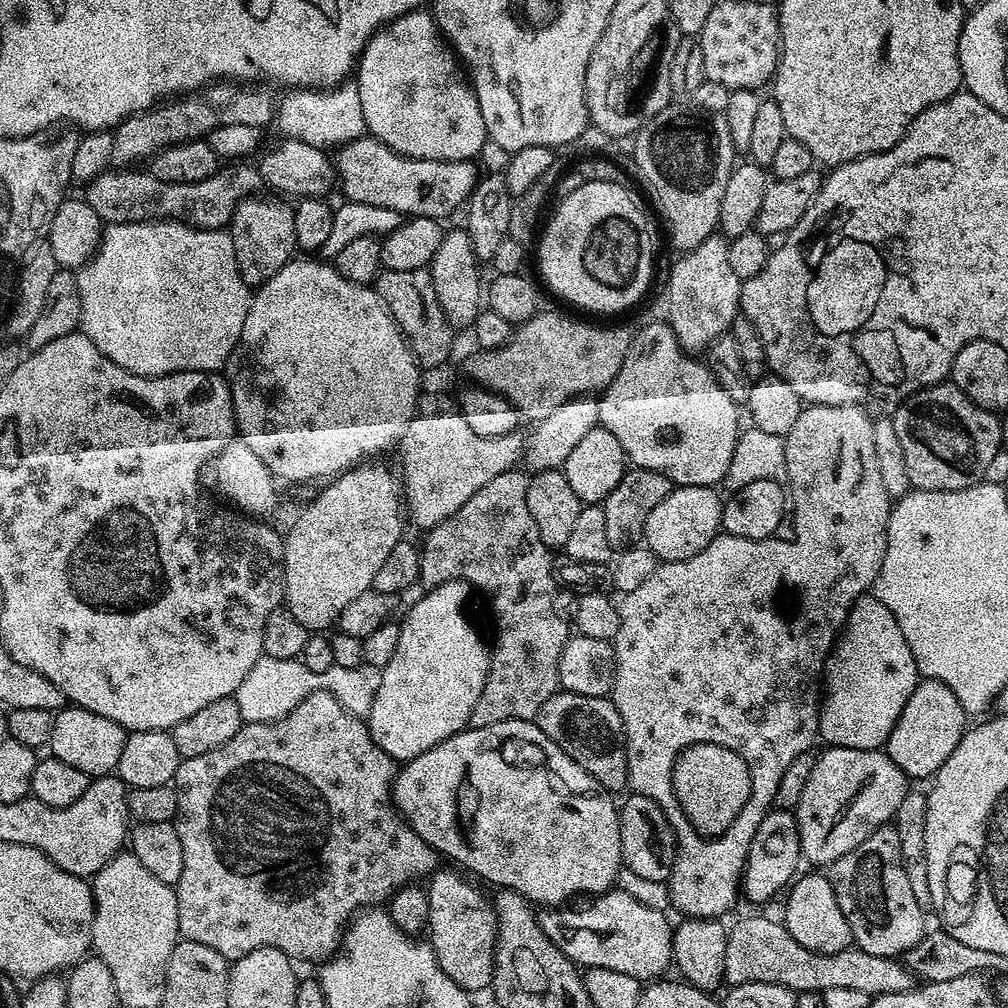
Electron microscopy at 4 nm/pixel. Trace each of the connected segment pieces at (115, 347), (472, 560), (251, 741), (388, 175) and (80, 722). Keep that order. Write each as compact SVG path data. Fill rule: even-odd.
M165 218L124 224L124 248L152 248L152 252L136 252L136 280L152 280L152 292L148 292L148 296L136 296L136 308L140 308L140 312L148 312L148 316L176 316L176 320L156 320L156 324L124 324L124 316L128 316L128 308L124 308L124 300L128 300L128 296L124 296L124 292L128 292L128 288L124 288L124 264L94 264L89 260L76 272L78 290L82 298L80 322L84 335L90 338L90 342L94 342L94 346L98 346L98 350L102 350L102 354L106 354L106 358L110 358L110 362L122 366L122 370L132 372L135 376L168 376L171 372L216 372L223 369L234 346L240 341L250 299L249 286L242 282L242 274L238 274L238 262L232 256L234 254L232 239L219 228L194 228L179 220Z
M513 470L511 472L503 472L498 474L498 478L493 478L491 482L486 482L486 486L482 486L482 490L478 490L478 494L474 494L470 498L470 502L466 502L466 506L462 506L462 510L458 510L454 514L450 514L450 518L446 518L438 526L427 529L428 536L422 543L420 548L420 579L419 583L425 589L436 588L442 583L442 575L440 576L440 568L445 573L445 577L453 580L462 580L467 582L473 589L481 588L488 595L488 600L492 603L492 620L496 623L496 641L490 644L490 663L488 666L488 677L482 686L482 694L478 694L478 702L474 702L472 716L470 719L471 727L485 728L486 726L494 726L498 722L506 722L507 720L530 720L535 721L538 710L542 710L542 702L546 702L546 698L550 698L560 688L560 679L558 678L558 658L562 654L562 650L566 646L570 635L570 624L560 617L560 612L556 609L556 595L558 589L556 579L552 576L553 553L546 546L546 542L542 542L542 538L538 534L538 526L534 526L534 517L530 514L530 509L526 506L526 490L530 476L527 471Z
M311 692L299 706L292 710L290 714L283 716L282 719L271 720L268 724L245 723L244 727L238 730L238 734L234 734L234 738L230 738L230 742L218 746L218 750L210 750L210 754L198 754L198 758L181 759L174 781L174 787L178 794L178 810L176 811L174 823L178 830L178 838L182 838L182 862L184 863L182 866L182 878L174 886L176 897L178 898L178 926L180 927L181 937L190 942L202 942L202 946L210 946L210 950L218 950L218 954L222 954L225 960L229 962L241 960L243 956L259 948L280 948L289 958L296 962L299 962L299 960L320 960L319 962L324 962L335 956L341 947L342 937L350 921L357 913L361 910L371 909L373 906L383 905L392 896L395 889L402 888L405 884L423 881L437 871L438 864L436 864L436 860L438 860L438 854L404 821L403 816L397 812L396 805L392 803L392 785L396 779L397 771L397 761L392 760L390 754L386 754L386 750L382 750L377 746L374 738L368 732L367 723L361 717L354 716L346 711L338 702L338 698L334 698L330 692Z
M363 135L359 139L341 144L334 156L335 175L338 188L344 191L343 199L353 204L386 206L386 210L398 210L401 217L425 216L431 220L443 221L455 208L463 209L468 197L476 189L478 179L477 165L472 160L419 160L409 156L399 156L390 146L373 136Z
M65 706L52 717L50 742L47 747L51 755L82 770L82 774L89 778L95 778L111 776L116 772L127 737L128 732L118 722L110 722L110 718L102 718L102 714L94 714L85 708Z

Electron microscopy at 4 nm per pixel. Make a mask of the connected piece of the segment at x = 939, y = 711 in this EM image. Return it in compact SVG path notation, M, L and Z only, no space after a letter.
M921 679L914 694L910 694L910 702L906 702L894 730L890 730L886 745L888 757L909 778L935 777L946 758L954 754L954 746L958 746L958 742L964 737L970 724L967 719L969 717L962 702L954 698L954 690L950 690L950 686L946 686L941 680Z

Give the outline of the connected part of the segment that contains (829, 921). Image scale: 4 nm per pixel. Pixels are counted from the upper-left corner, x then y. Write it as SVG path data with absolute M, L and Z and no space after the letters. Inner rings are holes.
M827 875L802 876L787 889L788 900L783 901L784 927L788 929L794 942L806 946L806 950L814 950L823 956L846 950L853 943L850 922L846 922L846 914L842 914L842 906L838 906L838 898Z

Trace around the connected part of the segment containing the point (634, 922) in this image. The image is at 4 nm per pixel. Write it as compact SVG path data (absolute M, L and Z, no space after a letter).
M609 890L597 895L593 904L577 912L568 910L544 910L538 919L546 938L554 942L571 958L573 964L585 969L605 968L618 970L618 974L630 974L641 982L652 982L663 977L672 963L672 929L659 908L647 908L622 890Z

